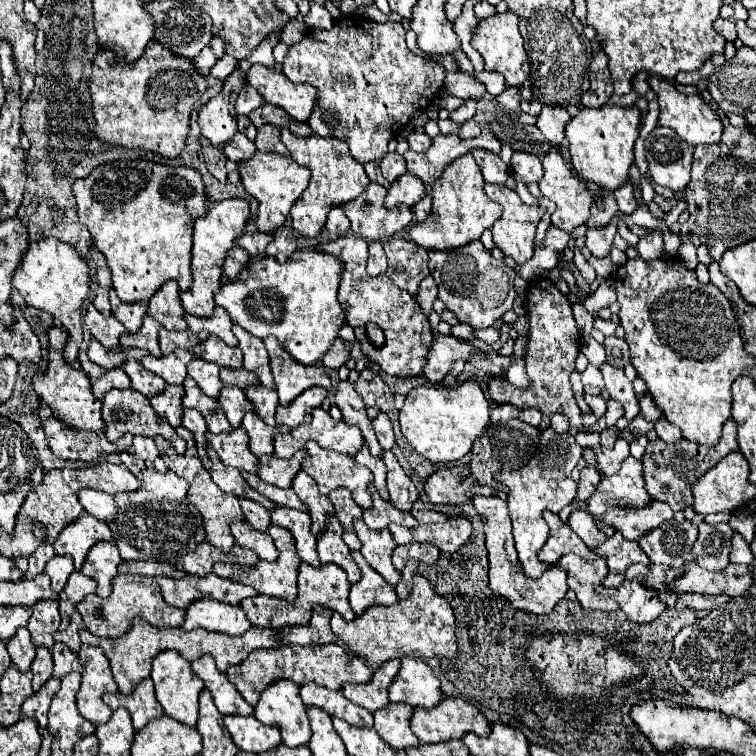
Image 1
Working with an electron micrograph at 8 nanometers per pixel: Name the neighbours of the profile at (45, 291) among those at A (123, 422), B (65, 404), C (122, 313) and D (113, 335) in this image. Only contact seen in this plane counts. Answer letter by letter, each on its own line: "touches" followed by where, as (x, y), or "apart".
A: apart
B: touches (63, 350)
C: apart
D: touches (83, 322)

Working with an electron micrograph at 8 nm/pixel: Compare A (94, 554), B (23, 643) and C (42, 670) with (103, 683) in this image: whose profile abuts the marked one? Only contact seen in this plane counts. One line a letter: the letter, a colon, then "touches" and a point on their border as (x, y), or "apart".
A: apart
B: apart
C: apart

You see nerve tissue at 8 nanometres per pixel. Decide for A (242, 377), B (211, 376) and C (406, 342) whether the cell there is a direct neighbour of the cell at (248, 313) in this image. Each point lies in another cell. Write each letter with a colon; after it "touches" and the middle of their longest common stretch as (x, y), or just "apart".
A: apart
B: apart
C: touches (338, 282)

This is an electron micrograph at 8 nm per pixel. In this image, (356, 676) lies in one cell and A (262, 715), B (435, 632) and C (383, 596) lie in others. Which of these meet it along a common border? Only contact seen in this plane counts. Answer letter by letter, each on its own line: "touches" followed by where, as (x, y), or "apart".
A: touches (272, 683)
B: touches (357, 656)
C: apart

